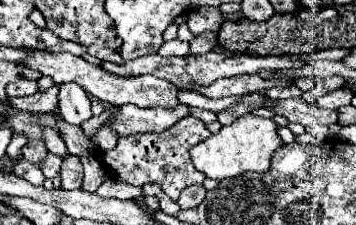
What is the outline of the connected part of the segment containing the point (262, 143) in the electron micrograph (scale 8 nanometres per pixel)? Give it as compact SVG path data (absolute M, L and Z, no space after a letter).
M246 113L244 117L236 119L232 125L222 127L216 135L210 135L206 141L190 149L192 163L198 171L202 171L206 177L222 181L226 177L238 177L246 171L264 173L270 169L270 159L278 147L282 147L282 139L276 133L278 125L272 119L256 117L252 113Z

